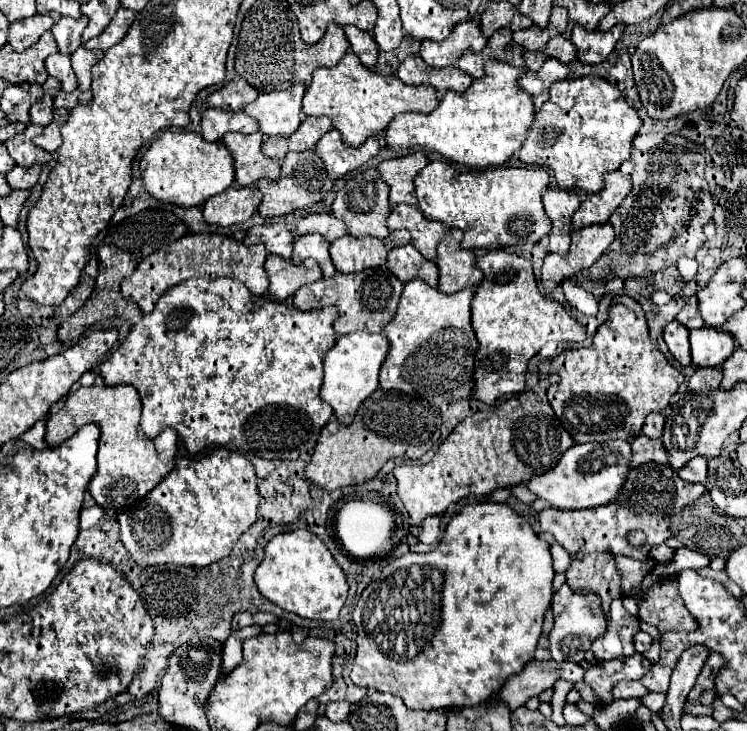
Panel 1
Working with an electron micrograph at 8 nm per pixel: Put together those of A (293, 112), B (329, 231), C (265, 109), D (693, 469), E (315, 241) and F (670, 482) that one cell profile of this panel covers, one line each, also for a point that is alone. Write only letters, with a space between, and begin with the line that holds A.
A C
B
D
E
F

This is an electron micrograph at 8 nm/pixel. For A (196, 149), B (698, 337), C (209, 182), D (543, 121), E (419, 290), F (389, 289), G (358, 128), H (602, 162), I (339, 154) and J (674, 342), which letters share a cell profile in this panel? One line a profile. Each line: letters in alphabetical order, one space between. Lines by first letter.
A C
B
D H
E
F
G
I
J

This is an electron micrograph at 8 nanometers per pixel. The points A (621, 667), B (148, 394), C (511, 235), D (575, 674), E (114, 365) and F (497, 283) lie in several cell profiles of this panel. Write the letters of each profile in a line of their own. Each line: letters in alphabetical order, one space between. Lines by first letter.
A
B E
C
D
F

